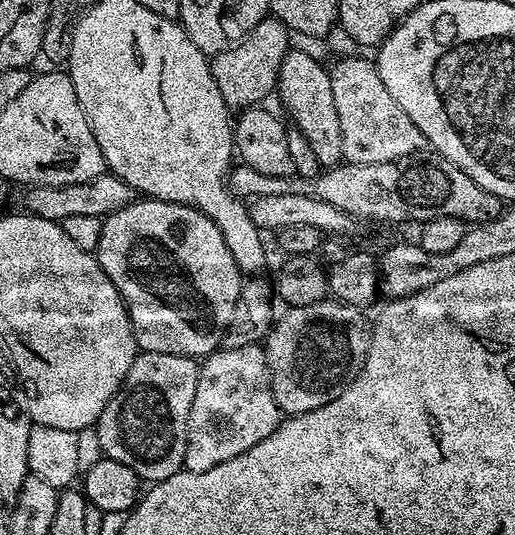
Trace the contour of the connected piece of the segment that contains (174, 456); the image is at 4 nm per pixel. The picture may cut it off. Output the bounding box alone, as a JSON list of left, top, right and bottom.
[95,351,198,485]

